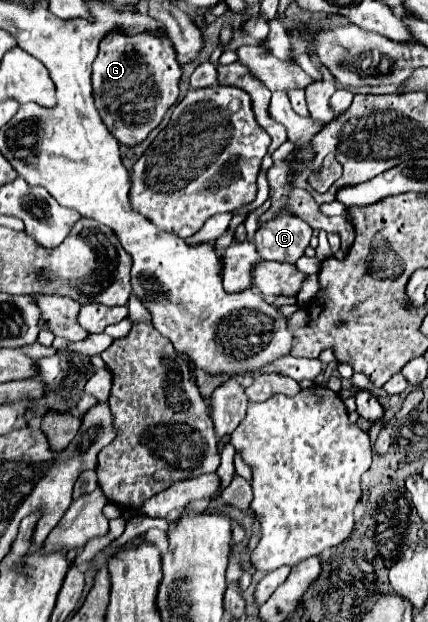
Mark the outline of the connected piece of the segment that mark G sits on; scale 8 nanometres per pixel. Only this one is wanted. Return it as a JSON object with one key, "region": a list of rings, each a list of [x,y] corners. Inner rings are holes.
{"region":[[[112,31],[102,39],[98,57],[92,63],[92,89],[96,109],[108,131],[122,145],[138,145],[146,135],[160,125],[166,111],[178,99],[178,83],[182,67],[176,63],[174,45],[166,35],[142,31],[128,35]]]}

